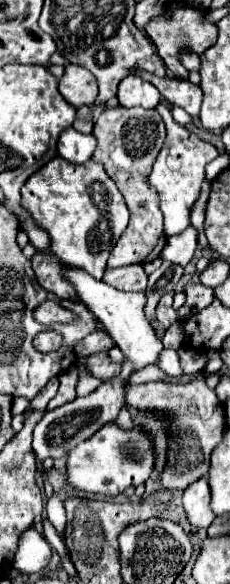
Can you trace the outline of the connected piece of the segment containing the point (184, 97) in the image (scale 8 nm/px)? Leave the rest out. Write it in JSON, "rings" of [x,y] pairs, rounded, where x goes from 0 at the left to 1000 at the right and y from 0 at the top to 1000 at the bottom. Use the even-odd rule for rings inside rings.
{"rings":[[[587,123],[596,130],[648,137],[657,144],[683,147],[683,154],[700,158],[700,164],[752,178],[752,182],[787,182],[830,202],[857,202],[865,195],[865,185],[874,185],[874,171],[883,171],[883,161],[874,161],[874,151],[830,144],[822,137],[778,137],[778,134],[683,134],[648,123]]]}

